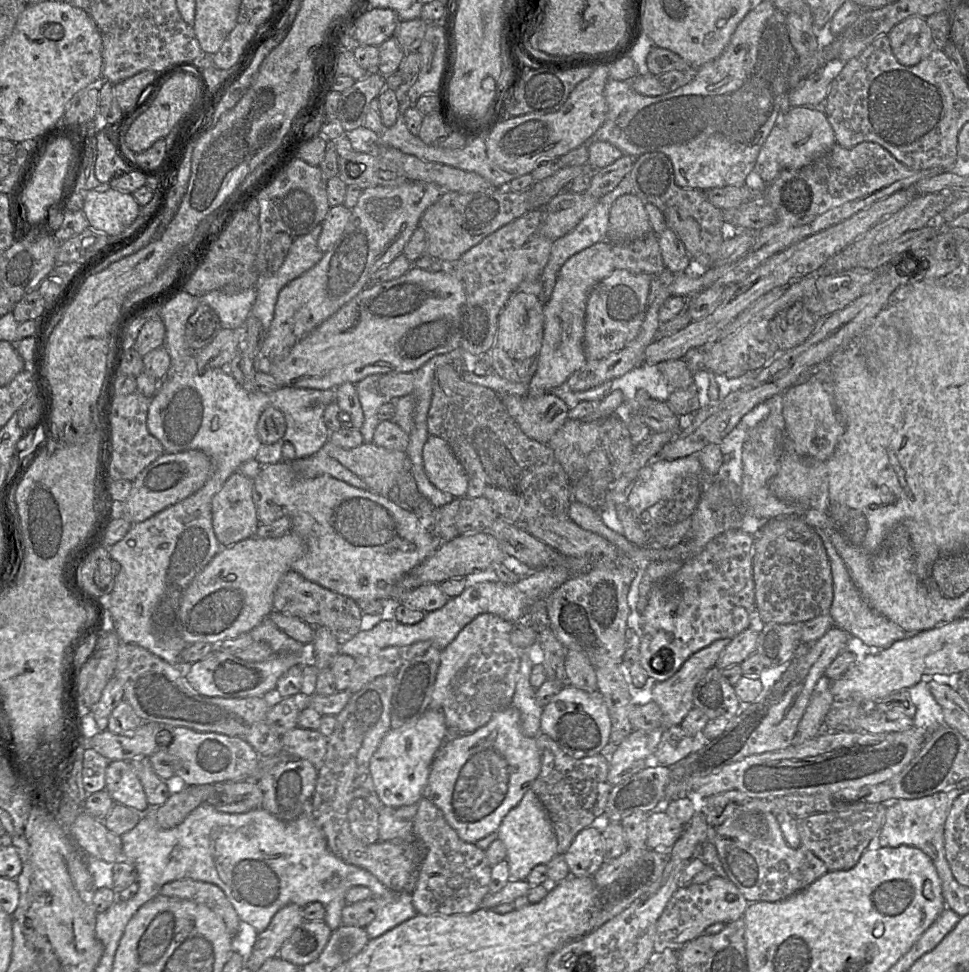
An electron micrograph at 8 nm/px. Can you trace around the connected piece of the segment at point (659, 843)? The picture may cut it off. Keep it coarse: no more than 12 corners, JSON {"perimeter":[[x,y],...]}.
{"perimeter":[[661,807],[649,813],[646,846],[670,849],[684,825]]}

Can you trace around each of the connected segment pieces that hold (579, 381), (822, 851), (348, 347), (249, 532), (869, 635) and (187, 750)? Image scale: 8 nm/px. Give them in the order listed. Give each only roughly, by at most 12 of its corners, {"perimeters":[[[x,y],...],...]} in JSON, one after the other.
{"perimeters":[[[653,276],[636,337],[601,359],[587,360],[566,380],[572,391],[619,378],[641,365],[670,296]],[[883,803],[796,818],[801,845],[830,871],[852,868]],[[413,266],[259,372],[335,389],[460,348],[463,283]],[[235,471],[212,498],[221,547],[255,535],[253,480]],[[820,528],[831,569],[833,626],[879,649],[916,635],[869,606]],[[166,728],[188,786],[245,780],[260,755],[241,737]]]}

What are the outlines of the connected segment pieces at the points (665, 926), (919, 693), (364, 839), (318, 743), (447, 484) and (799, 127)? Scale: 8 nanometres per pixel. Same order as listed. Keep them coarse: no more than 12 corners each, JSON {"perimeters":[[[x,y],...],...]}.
{"perimeters":[[[727,877],[680,886],[656,927],[654,952],[679,950],[749,902]],[[926,681],[907,689],[916,707],[914,726],[932,733],[943,711]],[[363,798],[348,810],[352,834],[379,841],[379,813]],[[296,727],[281,735],[282,752],[320,767],[327,738]],[[443,438],[423,446],[425,472],[454,498],[467,495],[465,469]],[[790,108],[753,170],[768,184],[836,143],[823,112]]]}

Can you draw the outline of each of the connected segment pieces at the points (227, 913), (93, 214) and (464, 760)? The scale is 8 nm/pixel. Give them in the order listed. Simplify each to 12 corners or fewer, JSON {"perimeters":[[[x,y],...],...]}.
{"perimeters":[[[180,879],[160,894],[203,904],[222,918],[232,938],[240,919],[215,884]],[[87,192],[89,227],[120,237],[141,206],[132,193]],[[513,705],[443,743],[425,797],[460,839],[497,831],[540,772]]]}

